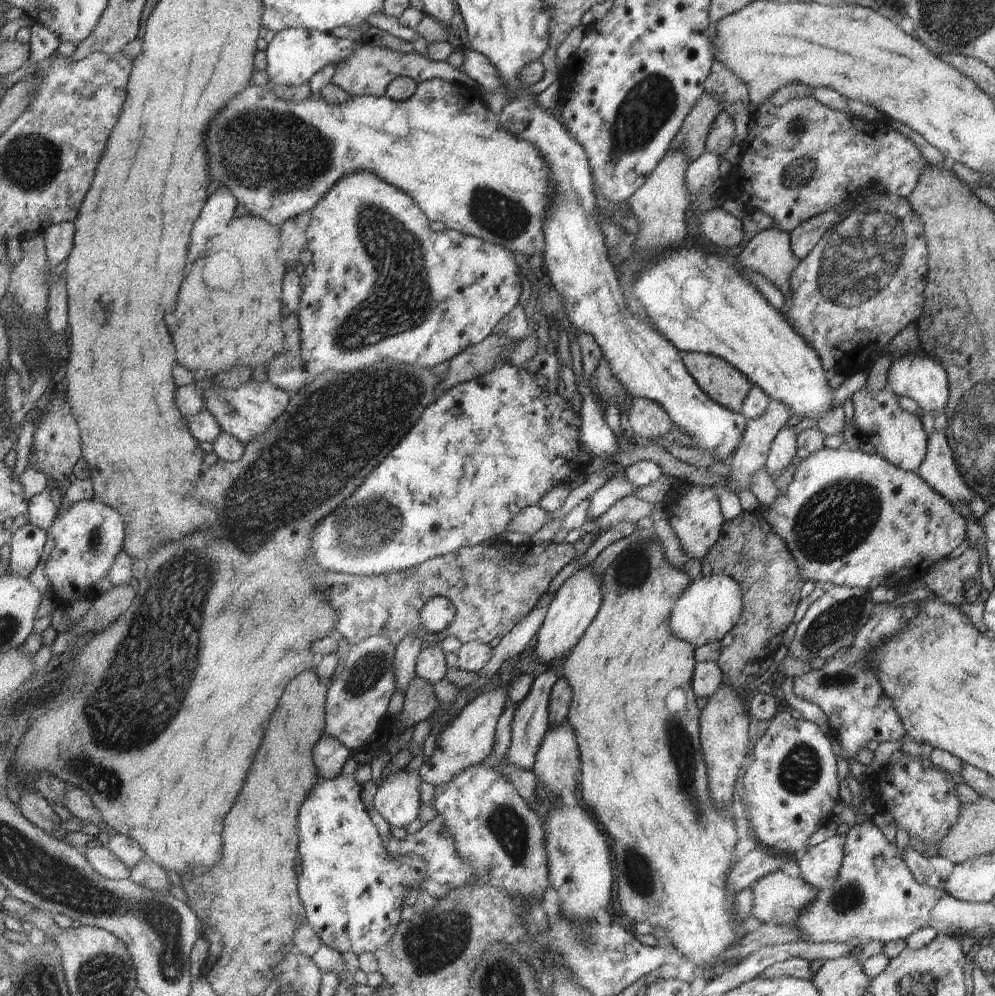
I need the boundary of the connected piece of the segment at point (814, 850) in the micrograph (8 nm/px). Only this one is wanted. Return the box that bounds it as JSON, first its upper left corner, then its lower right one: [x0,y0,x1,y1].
[797,835,844,888]

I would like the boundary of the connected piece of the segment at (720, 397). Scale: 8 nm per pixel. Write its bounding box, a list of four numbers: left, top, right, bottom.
[684,352,752,413]

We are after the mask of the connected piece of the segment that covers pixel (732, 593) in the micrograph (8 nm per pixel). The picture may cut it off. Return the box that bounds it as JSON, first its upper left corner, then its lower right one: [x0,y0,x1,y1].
[670,572,742,647]

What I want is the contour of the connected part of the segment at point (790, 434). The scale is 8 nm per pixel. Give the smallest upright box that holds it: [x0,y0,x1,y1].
[764,425,796,479]

